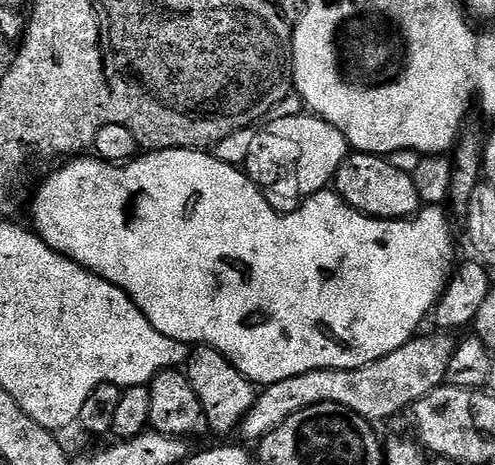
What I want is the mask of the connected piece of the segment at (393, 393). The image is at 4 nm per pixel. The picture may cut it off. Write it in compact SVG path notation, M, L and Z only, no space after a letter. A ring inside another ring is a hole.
M448 334L424 335L417 335L398 350L378 358L378 362L370 362L361 368L310 370L306 374L267 385L257 395L254 406L240 423L239 435L258 442L270 434L270 430L282 426L290 414L298 414L298 410L306 410L306 406L319 404L346 406L354 410L354 414L362 414L362 418L373 422L388 420L399 412L407 413L412 405L447 381L446 366L450 366L450 358L457 345L457 341L451 340Z

